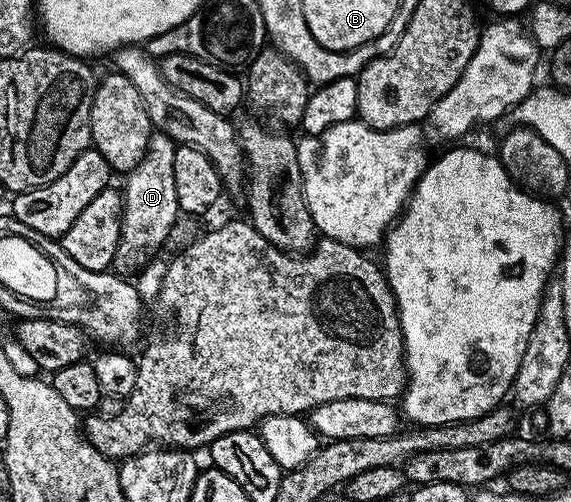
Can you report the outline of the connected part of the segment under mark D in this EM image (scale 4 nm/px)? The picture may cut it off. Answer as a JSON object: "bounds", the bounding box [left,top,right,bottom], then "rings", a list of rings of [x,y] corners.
{"bounds":[113,133,180,276],"rings":[[[151,133],[150,143],[146,149],[144,160],[125,175],[126,187],[121,187],[122,195],[122,235],[114,253],[113,269],[123,276],[134,276],[134,273],[161,248],[170,229],[180,219],[178,201],[176,200],[176,143],[167,134]]]}

